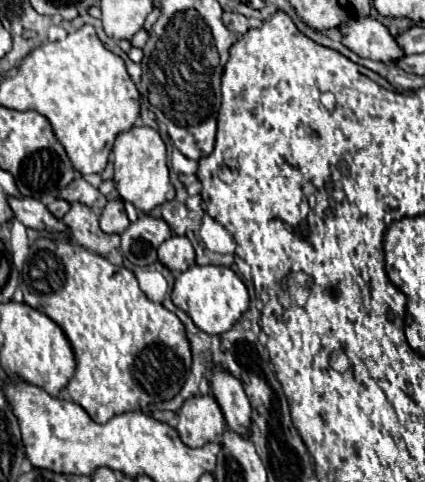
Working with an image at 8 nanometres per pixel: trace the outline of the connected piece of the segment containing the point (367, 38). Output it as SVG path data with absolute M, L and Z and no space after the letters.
M352 18L340 28L340 32L344 36L344 46L362 58L380 60L384 64L404 58L404 50L390 30L374 18Z

